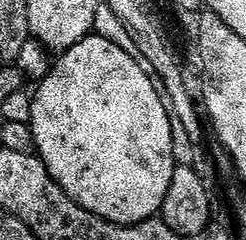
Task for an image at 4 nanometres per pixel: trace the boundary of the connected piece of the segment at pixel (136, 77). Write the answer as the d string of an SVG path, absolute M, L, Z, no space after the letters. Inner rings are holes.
M92 34L67 49L52 63L51 71L38 85L39 93L36 91L33 96L33 116L29 127L33 148L39 159L47 167L51 177L65 190L65 194L69 194L69 198L73 198L85 210L114 224L139 224L142 220L152 219L163 207L163 199L169 190L177 167L177 159L174 154L174 138L177 132L176 129L171 129L171 116L167 113L166 104L168 101L161 95L159 88L155 89L154 83L156 84L156 81L153 79L152 73L134 55L117 46L117 43L109 42L108 38Z

